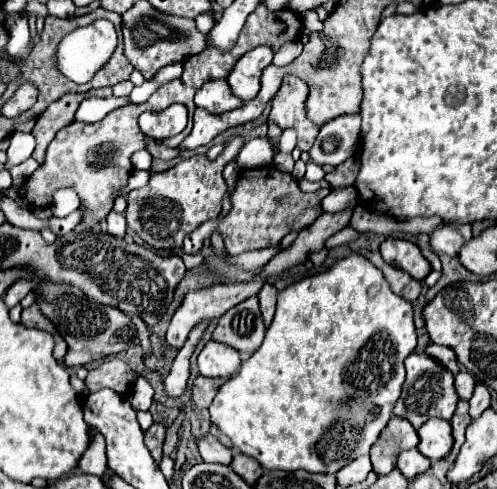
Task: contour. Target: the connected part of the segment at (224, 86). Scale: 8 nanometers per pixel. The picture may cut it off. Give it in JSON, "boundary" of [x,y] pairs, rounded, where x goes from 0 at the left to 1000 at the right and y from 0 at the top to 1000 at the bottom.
{"boundary":[[[423,164],[414,176],[402,180],[390,209],[423,233],[447,233],[471,225],[475,217],[487,217],[487,204],[467,192],[455,164]]]}

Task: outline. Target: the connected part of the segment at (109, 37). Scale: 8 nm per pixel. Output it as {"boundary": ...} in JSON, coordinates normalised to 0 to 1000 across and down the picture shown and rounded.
{"boundary":[[[193,41],[125,78],[117,94],[117,139],[153,172],[173,172],[217,127],[229,98],[233,61],[225,45]]]}

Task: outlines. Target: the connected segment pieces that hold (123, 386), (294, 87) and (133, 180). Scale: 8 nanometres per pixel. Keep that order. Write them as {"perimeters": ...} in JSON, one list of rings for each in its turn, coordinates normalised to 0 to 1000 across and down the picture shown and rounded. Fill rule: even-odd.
{"perimeters":[[[[225,732],[205,740],[197,753],[185,753],[169,781],[185,802],[205,793],[225,793],[237,806],[258,806],[270,777],[274,765],[258,753],[258,744],[237,732]]],[[[575,151],[567,160],[563,184],[547,200],[547,225],[539,237],[567,266],[579,266],[579,262],[596,266],[600,274],[596,299],[604,307],[624,307],[644,266],[644,258],[620,249],[616,241],[616,225],[612,225],[616,196],[620,196],[620,176],[604,160]]],[[[270,348],[270,352],[266,352],[266,360],[262,360],[262,372],[258,372],[258,380],[249,384],[249,393],[245,393],[245,397],[258,397],[266,384],[290,380],[290,376],[302,368],[302,360],[306,360],[306,352],[282,352],[282,348]]]]}

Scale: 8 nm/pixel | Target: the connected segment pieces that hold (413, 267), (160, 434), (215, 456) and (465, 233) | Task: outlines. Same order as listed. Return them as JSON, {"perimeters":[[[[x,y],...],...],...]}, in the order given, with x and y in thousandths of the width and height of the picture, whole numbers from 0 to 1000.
{"perimeters":[[[[781,487],[765,499],[765,519],[769,519],[773,536],[781,536],[797,548],[809,548],[837,573],[853,573],[869,552],[865,536],[849,524],[841,499],[833,499],[825,491]]],[[[310,863],[294,883],[290,883],[290,896],[294,896],[294,912],[298,920],[306,924],[310,933],[310,945],[314,953],[326,945],[326,908],[330,908],[330,896],[334,896],[334,871],[326,863]]],[[[419,888],[414,896],[406,896],[398,904],[398,920],[402,920],[402,933],[410,937],[410,945],[443,945],[443,949],[467,945],[467,920],[459,912],[443,908],[443,900],[435,900],[427,888]]],[[[889,458],[865,479],[865,499],[877,515],[922,528],[922,511],[950,491],[946,458]]]]}

